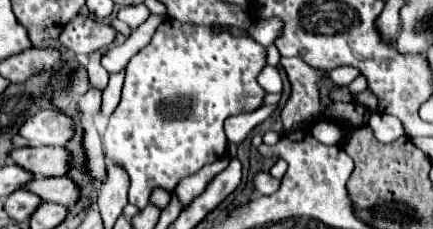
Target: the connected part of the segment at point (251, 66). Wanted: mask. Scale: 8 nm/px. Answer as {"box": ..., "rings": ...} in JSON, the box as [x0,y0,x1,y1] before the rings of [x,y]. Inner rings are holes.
{"box":[102,18,266,210],"rings":[[[166,18],[150,44],[144,46],[126,66],[126,80],[122,88],[122,100],[112,112],[106,132],[102,136],[106,156],[116,166],[124,168],[130,178],[128,202],[140,210],[150,202],[156,188],[174,192],[176,184],[196,174],[206,164],[216,162],[226,154],[228,140],[222,124],[228,116],[254,112],[262,106],[264,90],[258,86],[256,76],[266,66],[266,50],[250,36],[232,36],[228,32],[212,32],[210,26],[180,24]]]}

